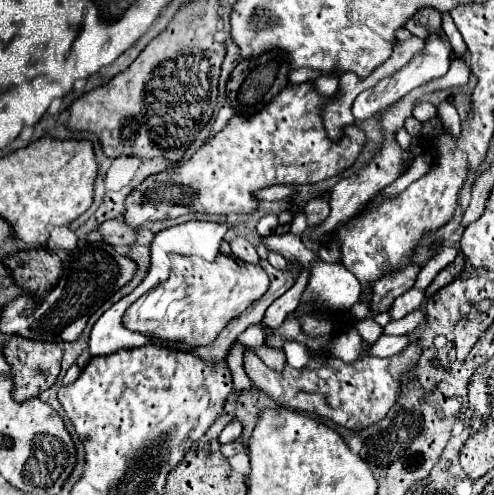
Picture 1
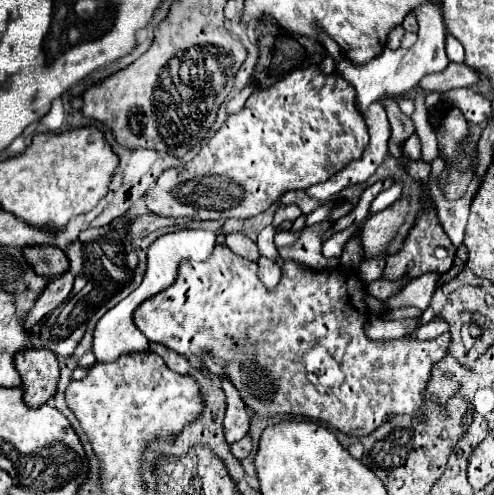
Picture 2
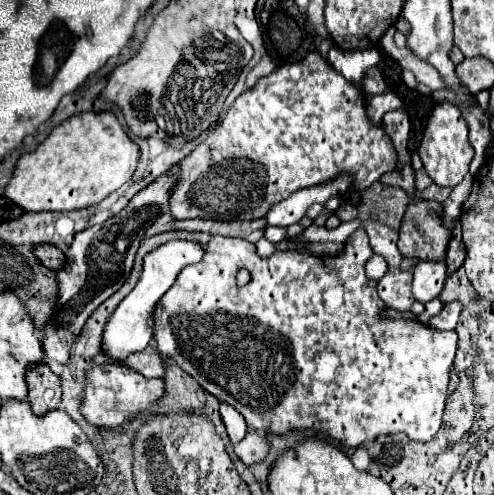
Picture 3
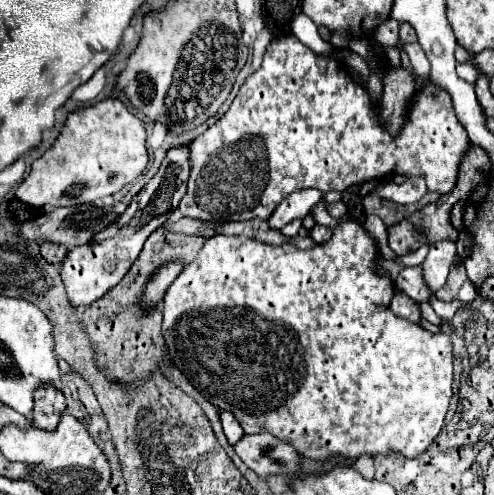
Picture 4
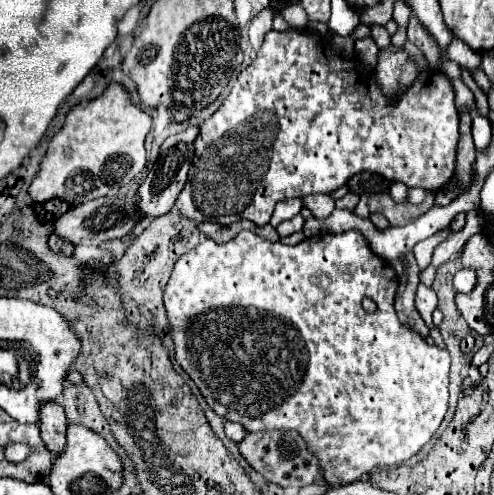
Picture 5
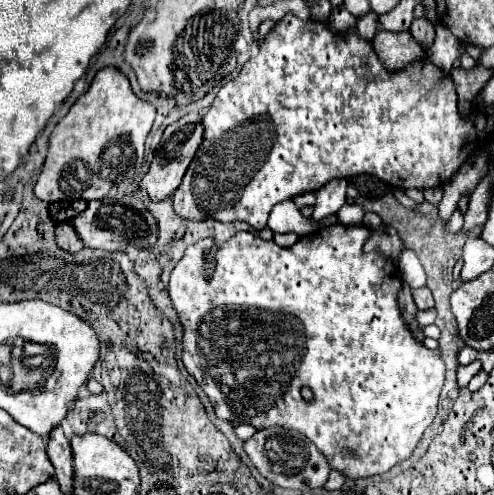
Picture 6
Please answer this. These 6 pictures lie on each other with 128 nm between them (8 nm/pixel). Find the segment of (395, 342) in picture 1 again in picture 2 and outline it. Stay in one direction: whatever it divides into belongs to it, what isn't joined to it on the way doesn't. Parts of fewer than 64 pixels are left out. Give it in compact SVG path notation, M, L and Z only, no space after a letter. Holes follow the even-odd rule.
M438 316L438 318L434 318L432 322L422 324L412 336L426 340L426 338L436 338L436 336L440 336L440 334L444 334L444 332L448 332L448 322Z

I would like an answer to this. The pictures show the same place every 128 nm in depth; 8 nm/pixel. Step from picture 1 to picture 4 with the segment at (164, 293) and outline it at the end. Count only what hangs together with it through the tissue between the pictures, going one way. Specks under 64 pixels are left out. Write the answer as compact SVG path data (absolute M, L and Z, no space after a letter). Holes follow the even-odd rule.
M348 220L334 230L328 242L316 244L314 248L300 250L294 244L270 246L248 236L212 236L204 242L200 254L184 266L180 276L170 284L164 294L164 338L168 342L168 352L176 368L198 388L198 392L214 404L218 410L232 412L246 434L270 432L278 438L288 440L304 458L328 460L342 456L346 460L358 460L360 456L390 456L400 454L404 458L416 458L422 454L432 440L438 436L448 404L452 398L452 344L448 334L428 334L420 324L412 324L398 318L390 308L390 300L396 294L390 276L376 270L376 246L366 230Z

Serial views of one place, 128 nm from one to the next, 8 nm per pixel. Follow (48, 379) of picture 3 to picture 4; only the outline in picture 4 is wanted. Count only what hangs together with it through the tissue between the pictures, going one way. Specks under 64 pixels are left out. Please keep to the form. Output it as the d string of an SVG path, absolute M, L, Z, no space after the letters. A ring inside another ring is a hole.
M44 386L36 390L34 410L32 410L32 420L36 428L56 430L64 410L66 410L66 400L60 390L56 390L54 386Z

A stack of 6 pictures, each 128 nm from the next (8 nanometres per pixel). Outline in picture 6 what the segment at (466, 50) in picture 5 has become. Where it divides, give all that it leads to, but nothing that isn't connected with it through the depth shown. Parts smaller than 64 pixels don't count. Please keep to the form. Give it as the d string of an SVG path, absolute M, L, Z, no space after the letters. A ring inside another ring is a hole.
M438 24L436 26L436 40L428 48L428 58L444 72L450 72L454 60L460 56L462 50L464 50L464 44L452 32L448 32L442 24Z

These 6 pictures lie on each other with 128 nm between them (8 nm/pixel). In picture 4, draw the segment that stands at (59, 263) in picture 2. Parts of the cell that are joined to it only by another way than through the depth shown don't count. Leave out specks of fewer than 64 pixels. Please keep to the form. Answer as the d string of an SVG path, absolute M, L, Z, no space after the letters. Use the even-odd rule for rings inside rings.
M42 242L40 244L40 254L48 260L48 262L62 262L68 254L68 248L64 248L62 244L54 244L54 242Z

